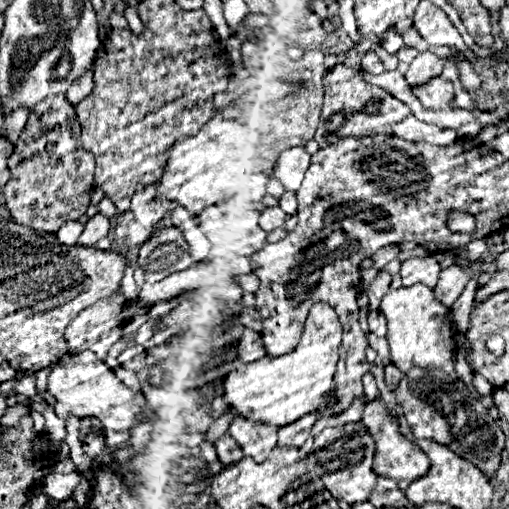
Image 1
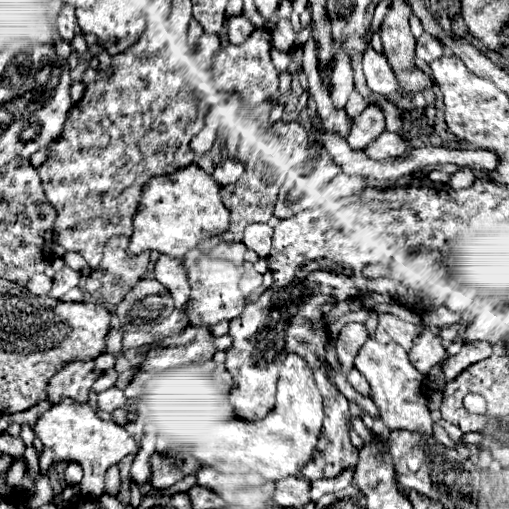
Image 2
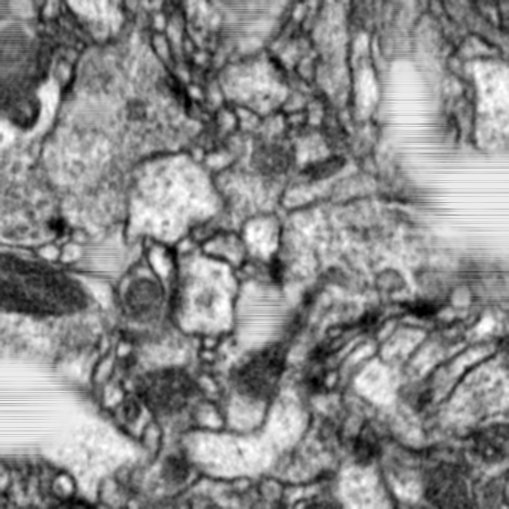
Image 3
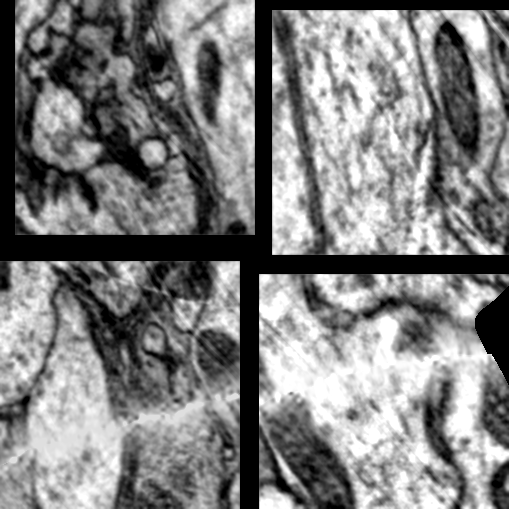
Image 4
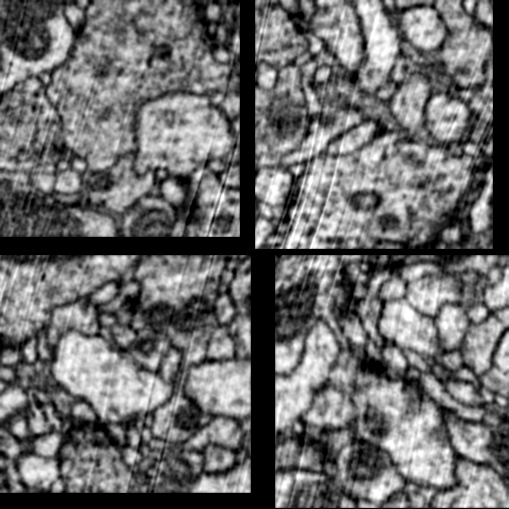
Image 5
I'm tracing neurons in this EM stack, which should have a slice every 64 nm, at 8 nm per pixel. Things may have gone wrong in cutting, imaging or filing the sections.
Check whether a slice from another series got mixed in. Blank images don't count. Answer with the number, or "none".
4

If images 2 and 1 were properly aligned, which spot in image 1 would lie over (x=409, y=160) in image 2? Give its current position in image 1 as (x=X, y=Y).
(x=463, y=118)

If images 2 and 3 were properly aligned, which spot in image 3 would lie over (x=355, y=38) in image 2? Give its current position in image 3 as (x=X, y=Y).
(x=381, y=46)

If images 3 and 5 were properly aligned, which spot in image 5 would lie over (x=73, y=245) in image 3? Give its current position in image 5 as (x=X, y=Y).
(x=74, y=171)

